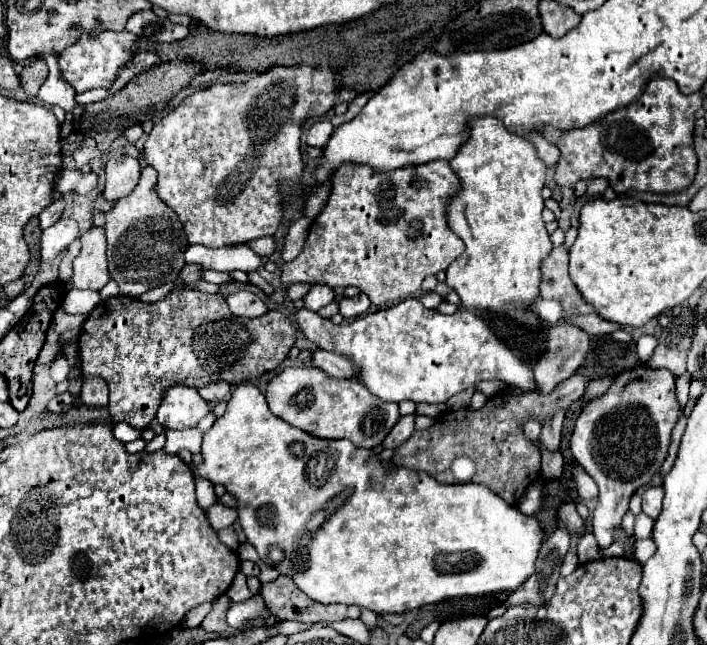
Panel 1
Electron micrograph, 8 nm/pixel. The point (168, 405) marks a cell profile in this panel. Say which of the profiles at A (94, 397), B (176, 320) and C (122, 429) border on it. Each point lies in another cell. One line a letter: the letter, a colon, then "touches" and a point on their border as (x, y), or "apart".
A: apart
B: touches (170, 388)
C: apart

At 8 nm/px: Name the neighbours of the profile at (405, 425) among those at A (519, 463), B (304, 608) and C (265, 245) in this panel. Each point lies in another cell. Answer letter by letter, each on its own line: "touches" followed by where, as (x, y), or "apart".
A: touches (405, 441)
B: apart
C: apart

